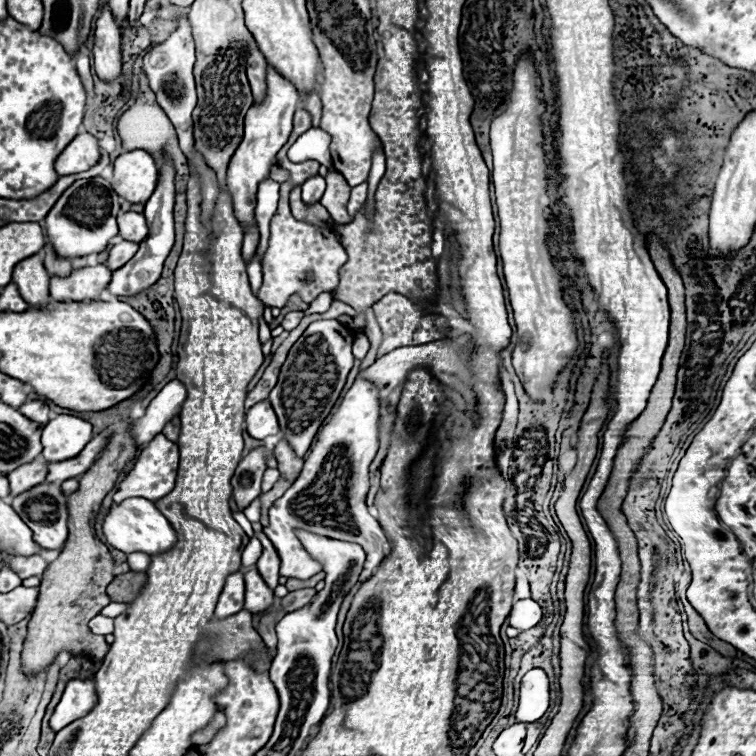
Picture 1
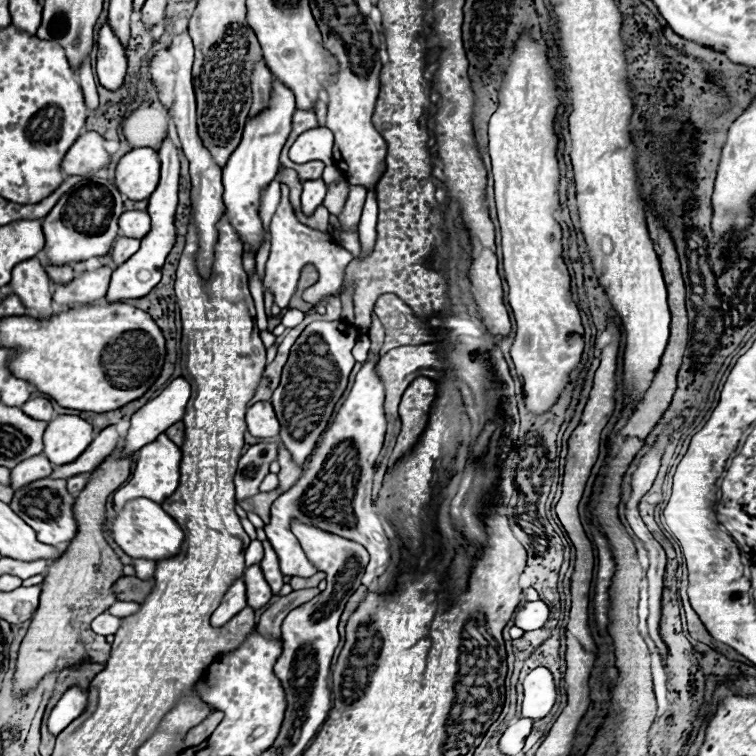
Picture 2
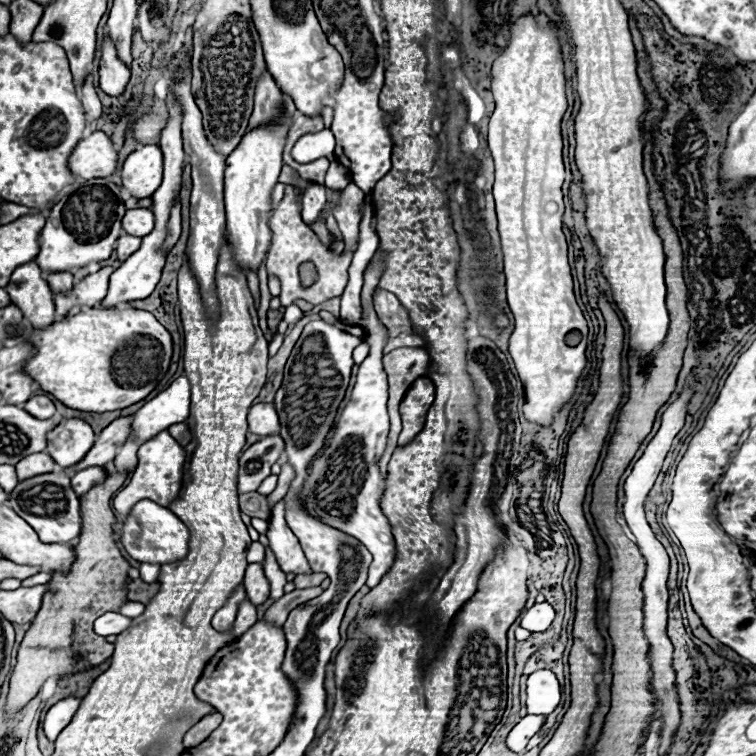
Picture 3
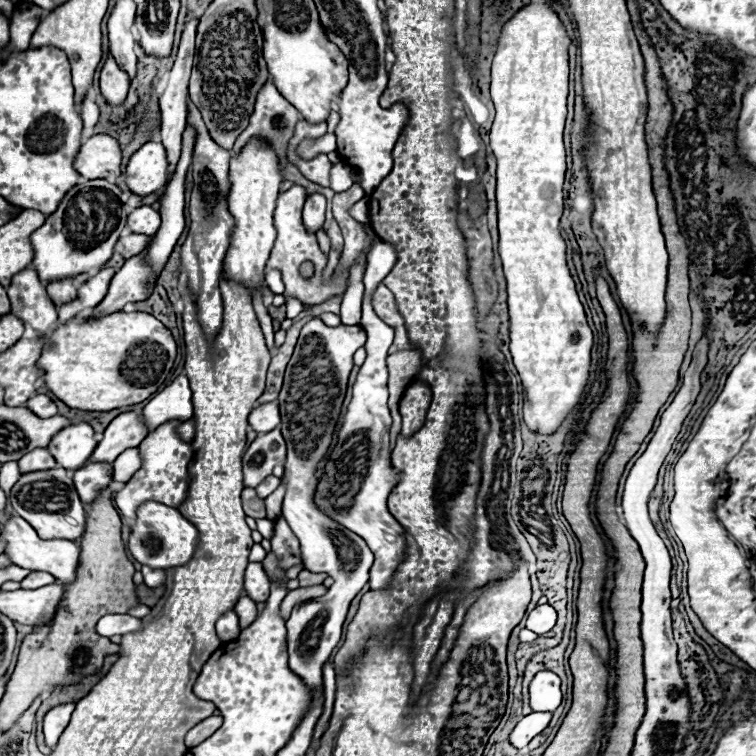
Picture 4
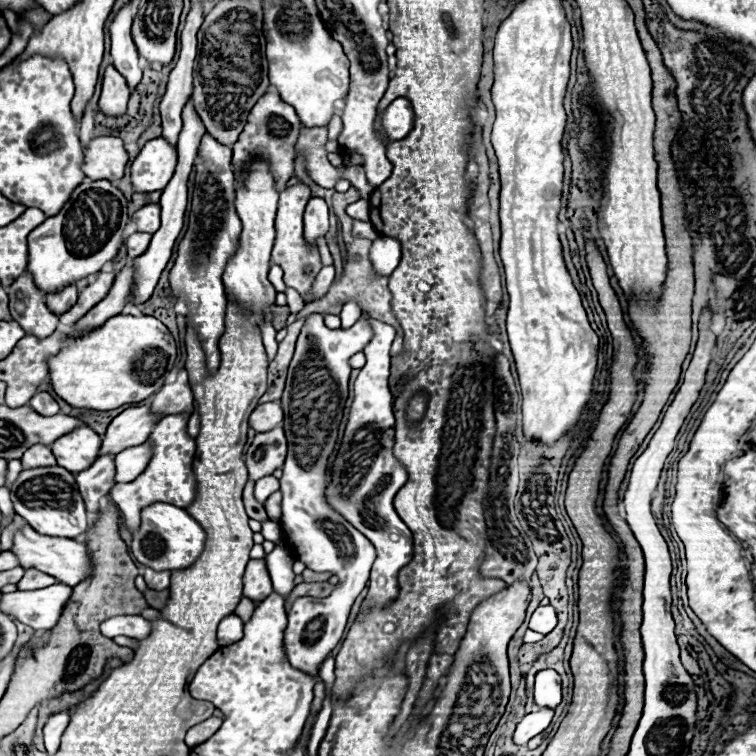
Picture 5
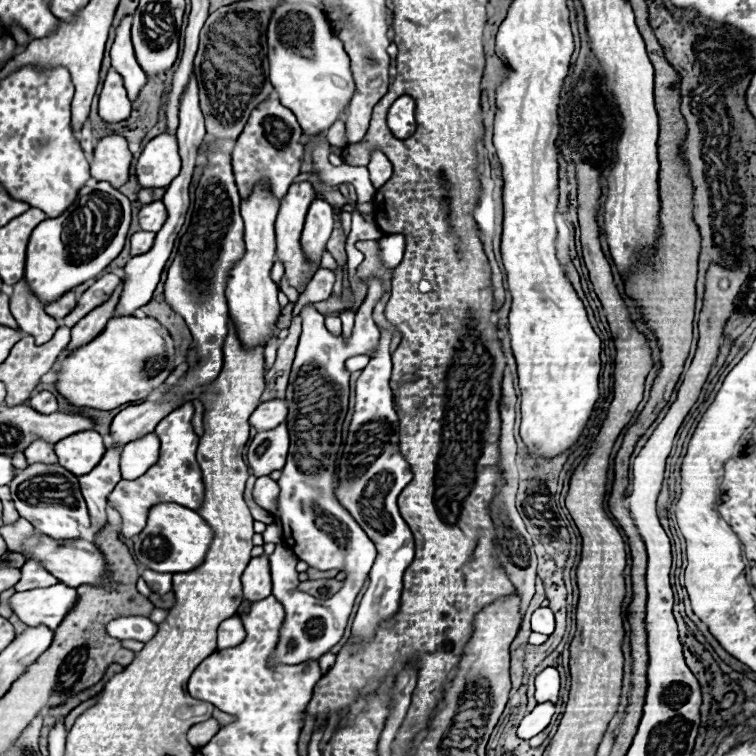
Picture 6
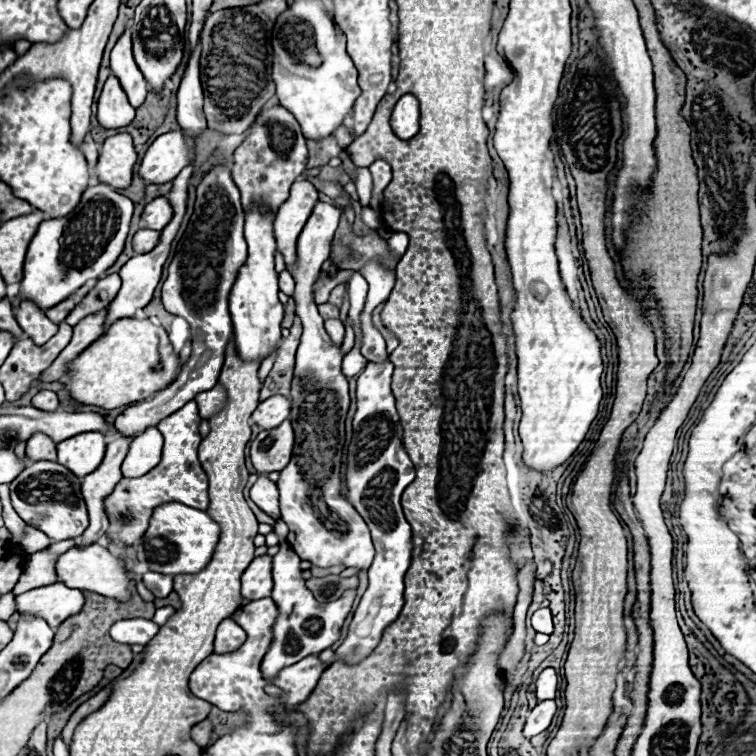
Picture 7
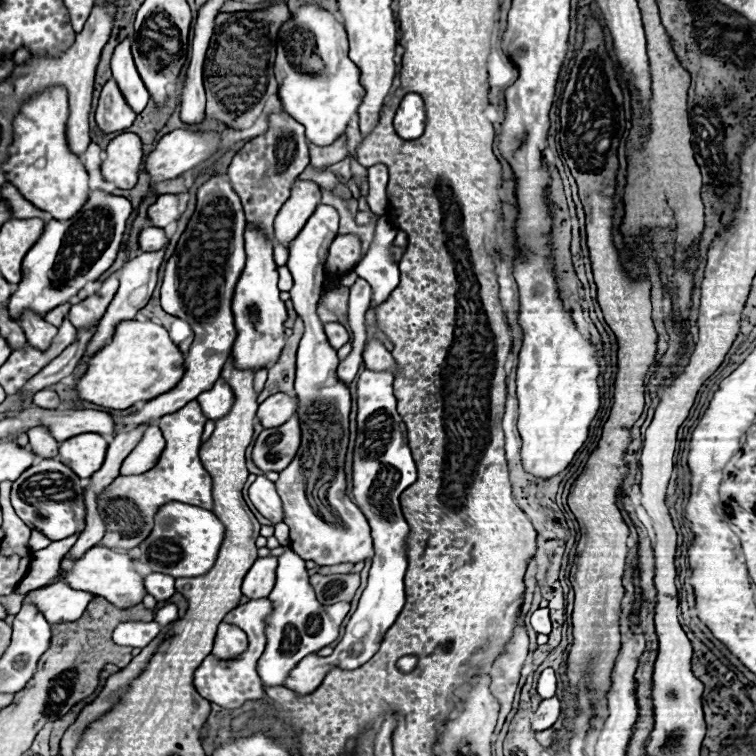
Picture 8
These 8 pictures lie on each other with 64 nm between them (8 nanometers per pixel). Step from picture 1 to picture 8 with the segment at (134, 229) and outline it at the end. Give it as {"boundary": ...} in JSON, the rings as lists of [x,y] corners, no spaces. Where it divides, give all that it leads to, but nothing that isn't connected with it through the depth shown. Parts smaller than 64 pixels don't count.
{"boundary":[[[162,194],[148,208],[150,224],[154,224],[156,228],[166,228],[168,224],[176,222],[180,218],[180,214],[182,214],[182,206],[180,206],[178,194]]]}

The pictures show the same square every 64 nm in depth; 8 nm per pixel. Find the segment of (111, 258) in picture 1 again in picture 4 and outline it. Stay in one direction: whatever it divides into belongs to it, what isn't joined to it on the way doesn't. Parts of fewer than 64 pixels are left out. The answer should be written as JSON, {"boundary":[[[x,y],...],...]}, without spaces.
{"boundary":[[[130,234],[130,236],[120,238],[120,244],[124,246],[124,252],[122,252],[124,258],[130,258],[130,256],[142,252],[146,242],[148,242],[148,236],[144,236],[144,234]]]}

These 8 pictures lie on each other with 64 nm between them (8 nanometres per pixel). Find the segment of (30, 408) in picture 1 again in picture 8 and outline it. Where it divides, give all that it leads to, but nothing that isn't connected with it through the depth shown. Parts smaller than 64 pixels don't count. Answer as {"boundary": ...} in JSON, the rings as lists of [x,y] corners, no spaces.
{"boundary":[[[44,388],[44,390],[40,390],[40,392],[34,394],[34,404],[40,406],[40,408],[54,410],[54,408],[58,408],[58,402],[60,402],[60,400],[58,400],[58,394],[56,394],[54,390]]]}

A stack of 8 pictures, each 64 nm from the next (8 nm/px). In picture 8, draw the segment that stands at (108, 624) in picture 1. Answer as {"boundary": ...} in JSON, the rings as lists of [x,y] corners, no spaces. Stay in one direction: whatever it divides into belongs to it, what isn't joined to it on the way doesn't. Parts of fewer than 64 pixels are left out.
{"boundary":[[[122,622],[114,628],[114,642],[120,646],[130,646],[130,648],[144,648],[148,646],[162,626],[156,622]]]}

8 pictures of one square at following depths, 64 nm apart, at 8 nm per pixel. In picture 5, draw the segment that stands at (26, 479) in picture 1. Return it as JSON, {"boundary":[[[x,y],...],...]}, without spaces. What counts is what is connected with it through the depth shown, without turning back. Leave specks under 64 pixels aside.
{"boundary":[[[36,444],[36,446],[28,448],[20,460],[22,460],[24,470],[56,466],[56,460],[54,460],[54,456],[52,456],[50,448],[48,448],[48,446],[42,446],[42,444]]]}

